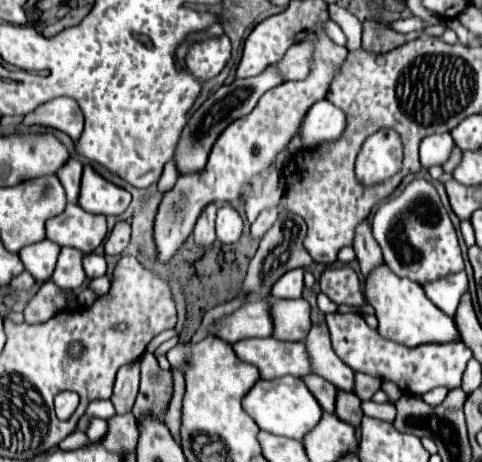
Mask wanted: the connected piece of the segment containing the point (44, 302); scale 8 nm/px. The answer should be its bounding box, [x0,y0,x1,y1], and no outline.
[25,280,67,324]

